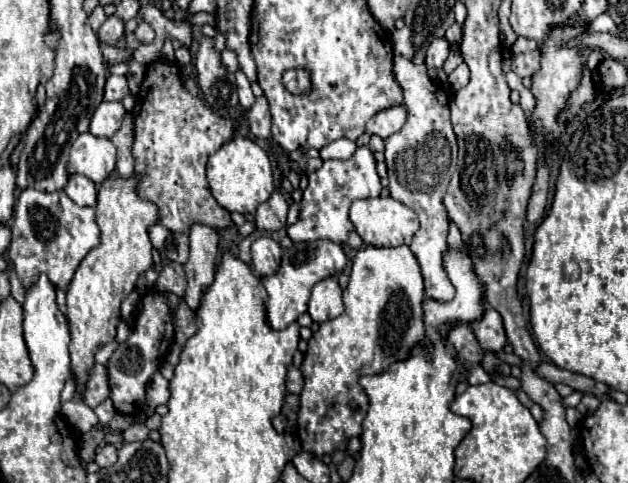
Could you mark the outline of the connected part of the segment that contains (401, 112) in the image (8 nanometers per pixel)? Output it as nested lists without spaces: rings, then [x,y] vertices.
[[[392,106],[388,110],[378,112],[370,122],[366,124],[366,134],[376,134],[380,138],[388,138],[394,132],[398,132],[406,122],[406,110],[404,106]]]

